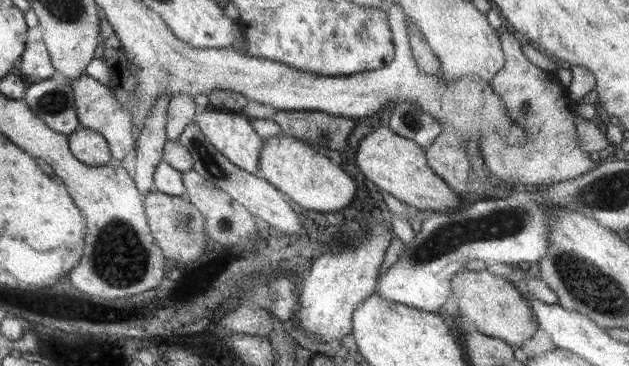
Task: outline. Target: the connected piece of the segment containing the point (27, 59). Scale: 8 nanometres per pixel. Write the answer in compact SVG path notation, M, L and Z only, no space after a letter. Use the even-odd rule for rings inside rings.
M43 40L26 45L26 51L18 61L17 68L28 81L46 80L56 75Z

